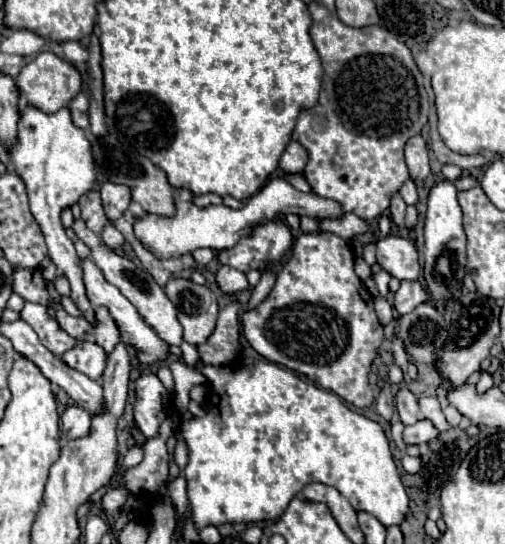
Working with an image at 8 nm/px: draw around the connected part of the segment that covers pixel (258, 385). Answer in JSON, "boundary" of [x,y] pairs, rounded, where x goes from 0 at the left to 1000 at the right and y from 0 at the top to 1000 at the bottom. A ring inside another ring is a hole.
{"boundary":[[[481,662],[477,665],[477,691],[453,691],[457,684],[442,680],[438,673],[402,673],[394,680],[414,699],[414,724],[410,724],[410,739],[406,739],[406,757],[410,761],[402,768],[378,768],[370,779],[362,779],[362,805],[374,816],[374,853],[366,860],[370,908],[374,908],[374,919],[378,919],[378,930],[382,930],[382,956],[386,956],[386,963],[394,971],[402,971],[410,963],[438,967],[446,960],[457,960],[457,963],[465,963],[465,960],[493,963],[493,960],[521,960],[521,956],[545,960],[568,938],[572,923],[584,912],[592,912],[592,904],[616,886],[636,886],[636,890],[667,897],[695,923],[695,930],[707,941],[739,945],[758,967],[790,967],[802,956],[802,945],[810,938],[810,915],[806,915],[806,904],[802,904],[802,897],[794,890],[786,857],[778,849],[770,809],[766,809],[758,787],[747,776],[739,776],[735,768],[727,768],[727,765],[719,765],[711,757],[691,754],[675,739],[675,732],[667,724],[648,721],[640,713],[628,713],[624,706],[612,706],[600,695],[592,695],[584,684],[576,684],[576,680],[568,680],[568,676],[552,673],[552,669],[541,669],[533,662]]]}

